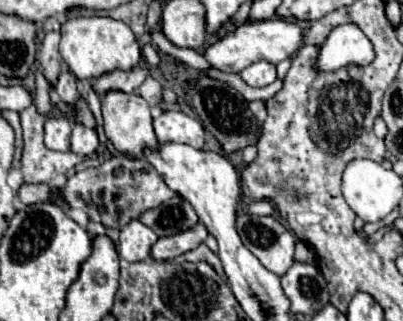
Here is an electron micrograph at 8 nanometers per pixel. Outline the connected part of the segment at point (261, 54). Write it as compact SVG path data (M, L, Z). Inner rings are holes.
M269 18L269 20L259 20L259 22L245 22L237 26L233 32L227 32L221 36L217 42L207 46L203 50L205 60L223 72L241 72L243 68L251 66L257 60L269 60L273 64L293 56L293 52L301 46L301 28L293 22L281 20L281 18Z

